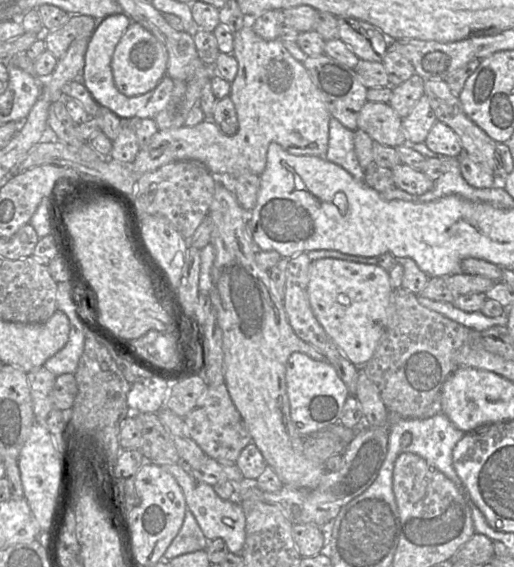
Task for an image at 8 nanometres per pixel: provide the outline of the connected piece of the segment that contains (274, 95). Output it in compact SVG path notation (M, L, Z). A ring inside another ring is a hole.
M250 25L234 32L232 55L238 62L238 72L231 82L229 98L233 101L237 113L237 132L234 135L227 135L211 119L192 127L159 129L146 145L141 146L135 160L130 164L135 172L152 172L172 162L196 160L214 174L251 173L260 176L266 167L267 151L271 143L277 143L291 155L325 158L331 115L303 63L288 52L281 40L265 40L258 36Z

